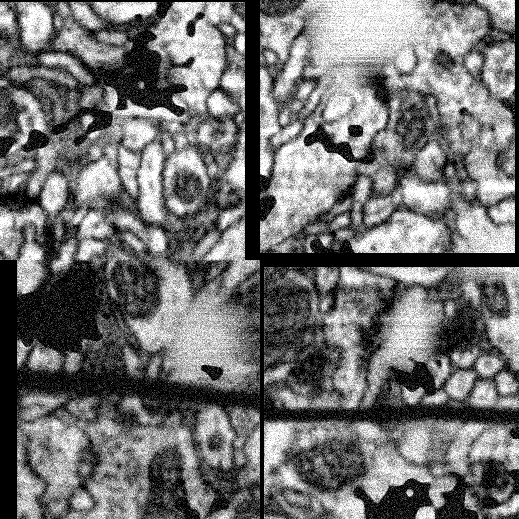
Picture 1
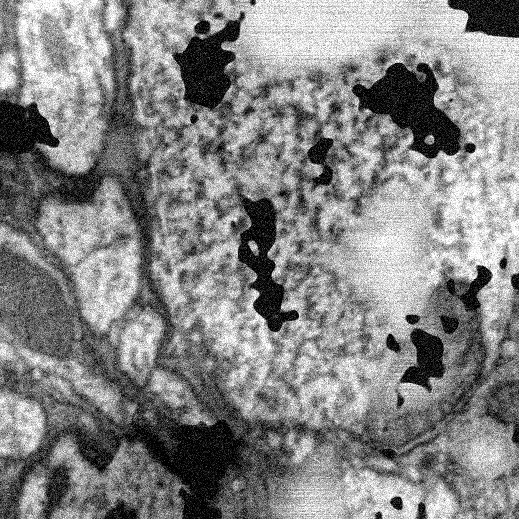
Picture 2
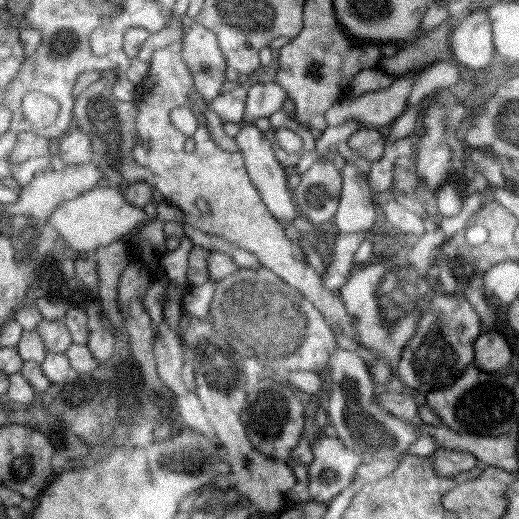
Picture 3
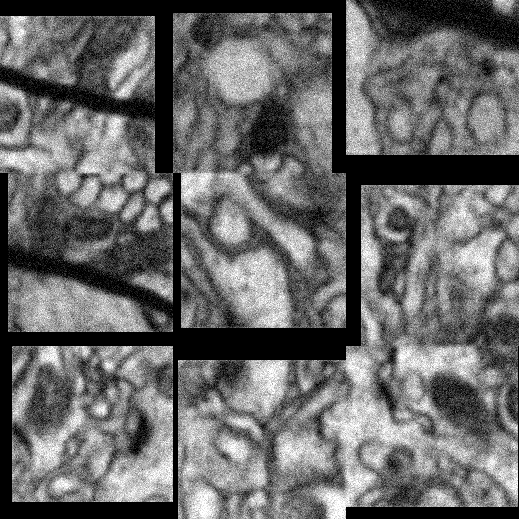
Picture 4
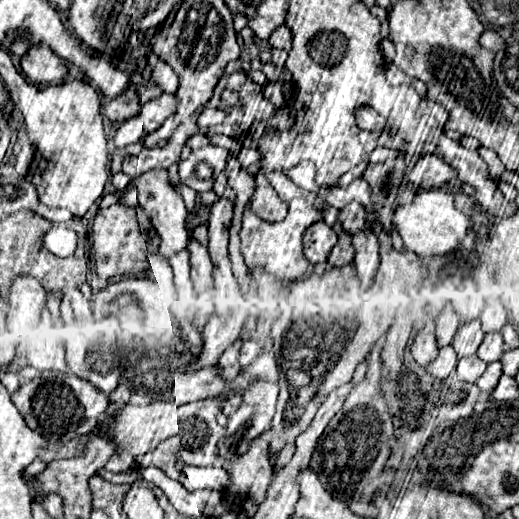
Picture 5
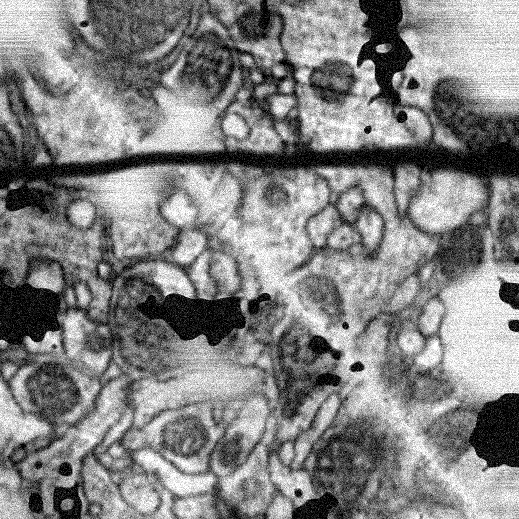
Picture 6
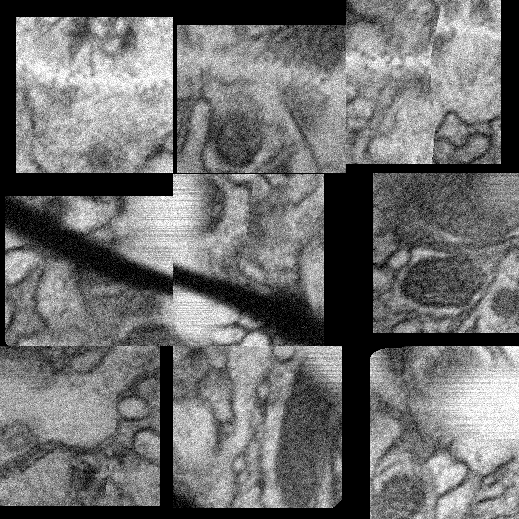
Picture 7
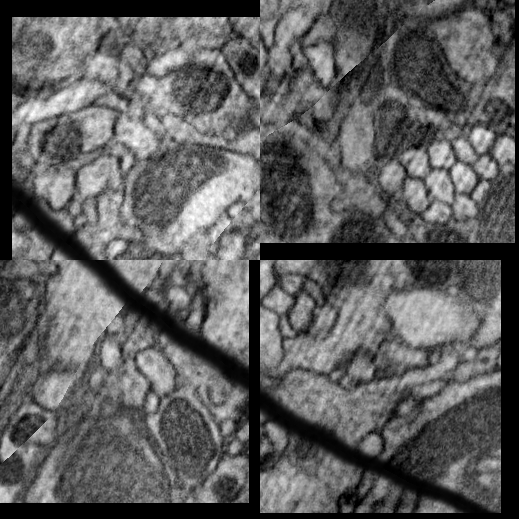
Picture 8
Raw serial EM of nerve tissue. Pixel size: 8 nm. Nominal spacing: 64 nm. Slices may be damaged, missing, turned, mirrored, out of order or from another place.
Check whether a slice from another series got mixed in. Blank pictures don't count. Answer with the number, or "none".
2

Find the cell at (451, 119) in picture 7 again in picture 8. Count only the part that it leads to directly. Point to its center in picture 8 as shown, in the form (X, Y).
(278, 300)

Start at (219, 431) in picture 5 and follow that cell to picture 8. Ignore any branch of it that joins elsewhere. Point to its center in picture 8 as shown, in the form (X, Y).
(204, 93)

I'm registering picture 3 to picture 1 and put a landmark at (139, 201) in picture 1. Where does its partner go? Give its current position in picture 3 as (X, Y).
(368, 206)

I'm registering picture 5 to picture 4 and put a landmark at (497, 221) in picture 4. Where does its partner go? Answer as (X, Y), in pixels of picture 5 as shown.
(304, 205)

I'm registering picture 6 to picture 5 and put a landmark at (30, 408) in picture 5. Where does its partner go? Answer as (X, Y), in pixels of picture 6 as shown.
(25, 390)

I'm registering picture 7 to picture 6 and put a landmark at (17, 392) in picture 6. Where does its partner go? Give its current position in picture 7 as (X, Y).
(386, 464)

